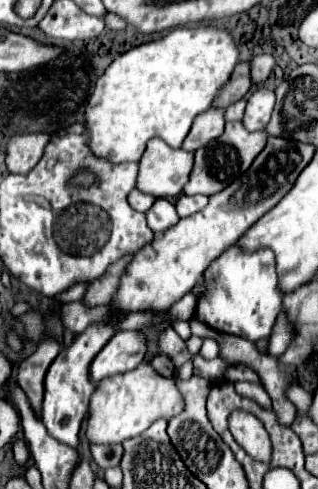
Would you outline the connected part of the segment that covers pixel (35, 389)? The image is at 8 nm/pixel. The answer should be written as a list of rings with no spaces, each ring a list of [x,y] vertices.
[[[50,335],[18,367],[18,377],[16,377],[18,385],[26,391],[28,399],[30,399],[30,405],[36,411],[36,415],[40,415],[46,371],[52,365],[52,361],[58,357],[58,353],[60,353],[60,343]]]

